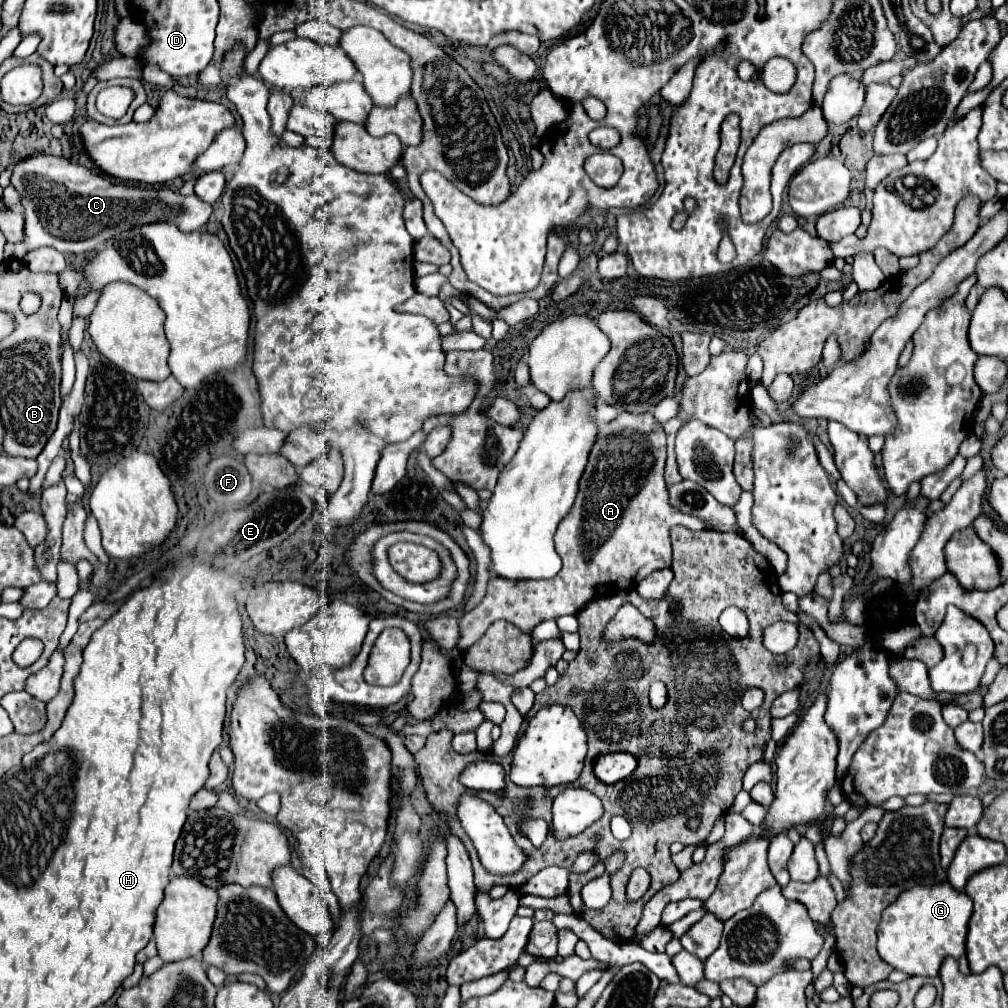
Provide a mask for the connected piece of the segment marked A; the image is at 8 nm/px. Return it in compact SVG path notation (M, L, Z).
M619 413L613 421L599 427L595 445L591 447L587 469L579 481L579 493L571 513L563 517L559 529L555 533L555 551L563 559L563 569L553 579L543 581L523 581L511 583L501 577L489 579L487 595L483 601L467 613L459 621L461 637L459 649L467 649L477 639L483 637L487 627L499 619L505 619L517 625L523 633L531 635L531 629L547 619L557 619L561 615L577 615L585 603L605 591L605 583L609 583L609 591L631 591L641 579L645 579L651 571L659 571L671 565L671 541L669 527L671 525L691 525L691 530L701 531L707 528L706 523L699 517L685 515L675 511L669 505L667 485L663 479L665 471L665 431L661 423L655 421L653 413Z

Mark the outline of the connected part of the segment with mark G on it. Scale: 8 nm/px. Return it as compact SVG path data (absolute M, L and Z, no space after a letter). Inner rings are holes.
M949 883L933 887L913 887L899 895L899 899L883 911L879 923L877 951L885 963L907 975L937 977L939 967L947 957L959 961L961 971L967 975L969 965L965 957L967 923L973 913L973 901L967 893L953 889Z

